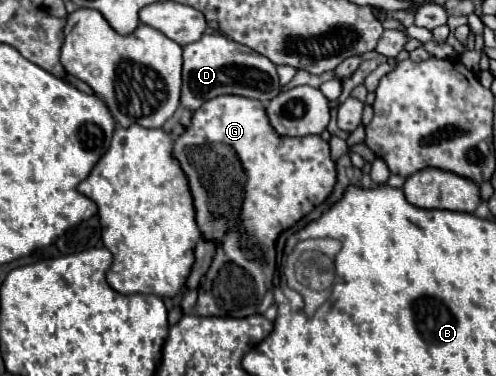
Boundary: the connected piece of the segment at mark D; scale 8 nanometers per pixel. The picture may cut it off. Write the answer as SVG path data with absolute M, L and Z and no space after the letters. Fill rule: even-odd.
M203 34L197 42L187 44L183 48L183 90L181 90L181 106L187 110L197 110L207 100L221 96L221 94L235 94L247 96L261 102L269 102L279 96L281 84L277 76L277 66L253 52L245 50L237 42L217 36L217 34Z

